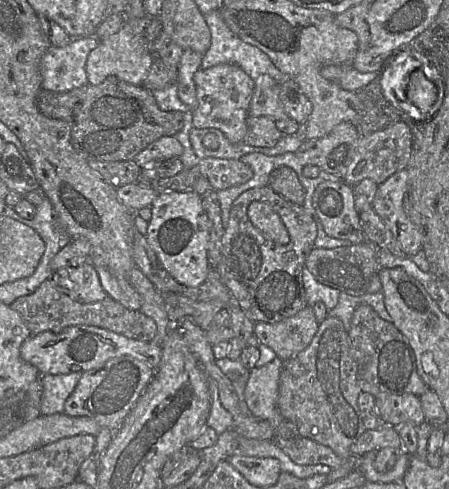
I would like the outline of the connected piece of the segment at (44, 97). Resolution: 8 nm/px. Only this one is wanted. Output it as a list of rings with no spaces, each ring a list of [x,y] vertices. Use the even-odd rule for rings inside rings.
[[[108,76],[98,85],[88,83],[67,92],[53,92],[41,89],[36,96],[36,105],[44,116],[69,123],[72,145],[87,160],[133,160],[149,144],[163,136],[174,136],[184,125],[183,112],[162,111],[150,90],[142,85],[127,83],[115,76]]]

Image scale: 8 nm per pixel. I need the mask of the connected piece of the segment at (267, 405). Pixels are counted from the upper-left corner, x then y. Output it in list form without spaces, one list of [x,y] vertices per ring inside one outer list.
[[[276,357],[262,367],[249,370],[249,377],[244,389],[244,400],[258,419],[271,419],[278,415],[277,398],[280,371],[283,360]]]

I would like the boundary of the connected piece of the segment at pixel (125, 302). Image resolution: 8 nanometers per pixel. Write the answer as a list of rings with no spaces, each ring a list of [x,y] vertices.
[[[94,266],[102,285],[109,297],[132,311],[140,311],[141,297],[129,281],[118,279],[107,267]]]

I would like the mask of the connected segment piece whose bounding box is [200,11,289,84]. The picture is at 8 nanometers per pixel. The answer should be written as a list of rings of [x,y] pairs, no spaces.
[[[211,11],[203,16],[210,30],[211,43],[203,55],[200,68],[229,63],[239,66],[253,81],[261,75],[269,75],[280,84],[289,79],[263,51],[233,33],[219,11]]]

